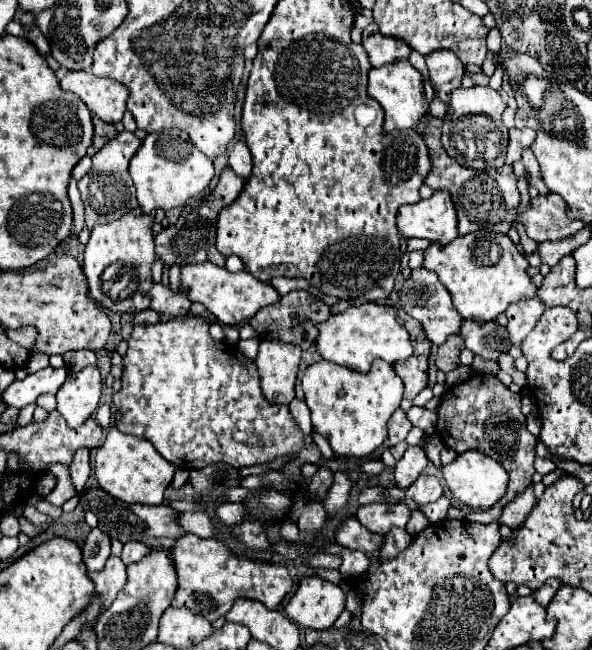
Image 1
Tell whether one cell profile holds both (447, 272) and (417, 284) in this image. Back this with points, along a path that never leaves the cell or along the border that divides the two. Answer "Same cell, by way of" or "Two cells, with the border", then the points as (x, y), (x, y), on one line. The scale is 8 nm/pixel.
Two cells, with the border (422, 267), (436, 273), (438, 279), (450, 292), (454, 307), (463, 317), (463, 320)

